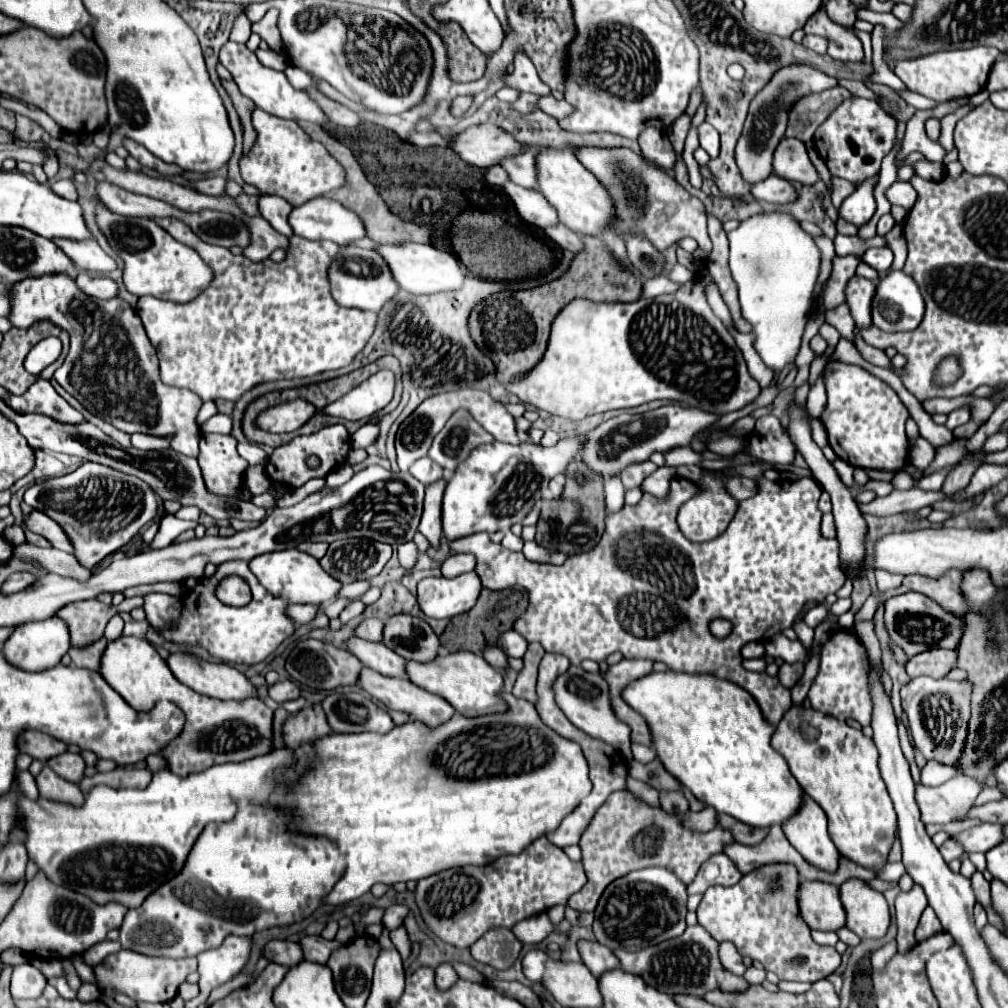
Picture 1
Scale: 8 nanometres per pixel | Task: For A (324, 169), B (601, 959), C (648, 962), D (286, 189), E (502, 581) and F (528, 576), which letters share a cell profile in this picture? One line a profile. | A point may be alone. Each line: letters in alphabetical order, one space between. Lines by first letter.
A D
B
C
E F

